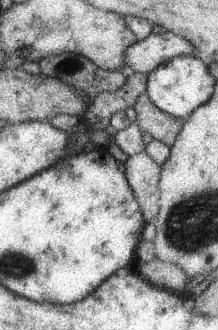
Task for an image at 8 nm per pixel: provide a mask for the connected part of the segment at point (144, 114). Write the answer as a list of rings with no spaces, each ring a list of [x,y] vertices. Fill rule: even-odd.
[[[144,93],[133,106],[137,112],[136,124],[149,132],[156,140],[171,147],[176,142],[177,134],[185,125],[185,119],[179,119],[161,111]]]

